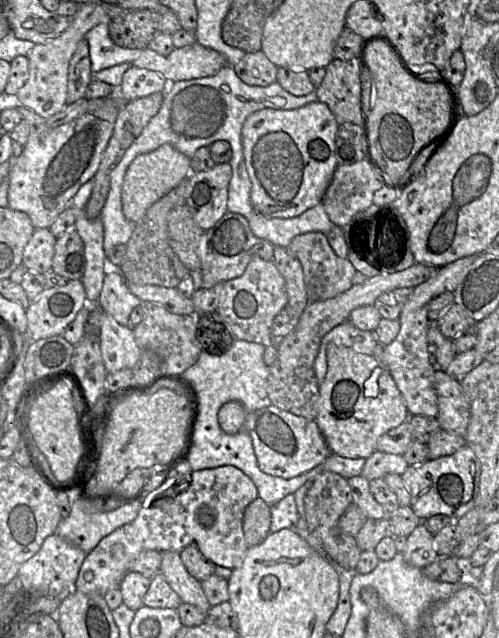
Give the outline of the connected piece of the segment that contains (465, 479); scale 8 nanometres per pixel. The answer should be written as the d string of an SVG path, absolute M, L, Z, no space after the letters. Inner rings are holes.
M467 444L451 455L409 465L401 475L411 496L410 507L421 520L436 514L454 518L465 515L474 506L479 492L480 476L480 461Z

